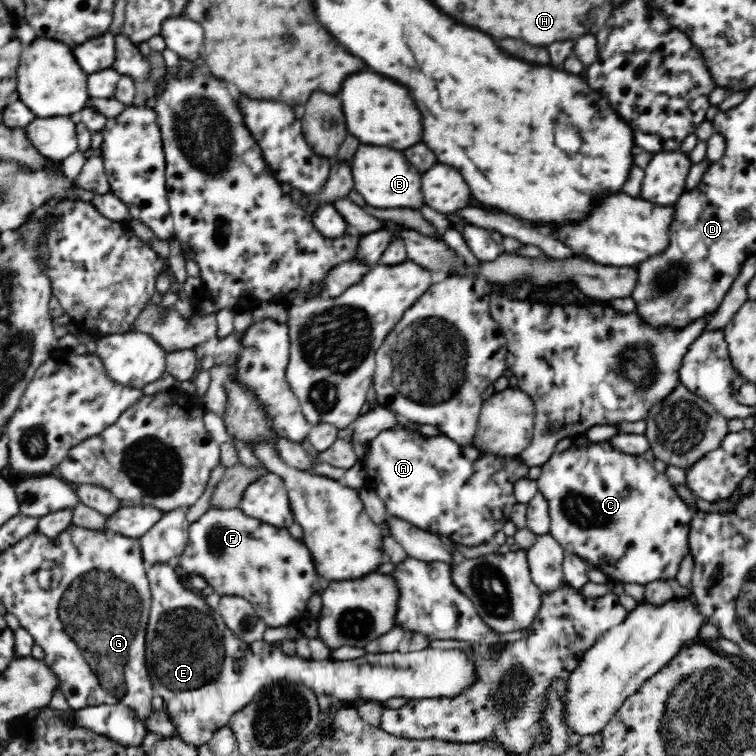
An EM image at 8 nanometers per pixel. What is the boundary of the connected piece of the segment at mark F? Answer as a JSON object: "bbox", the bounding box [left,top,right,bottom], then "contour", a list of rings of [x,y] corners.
{"bbox":[175,504,328,628],"contour":[[[211,504],[204,514],[190,523],[188,544],[175,564],[189,574],[197,574],[204,578],[206,583],[212,586],[213,592],[221,597],[237,596],[246,599],[269,628],[287,626],[288,622],[304,614],[312,596],[320,595],[328,587],[320,585],[321,576],[314,566],[312,554],[300,538],[296,540],[287,528],[280,528],[248,516],[239,506],[222,508]]]}

